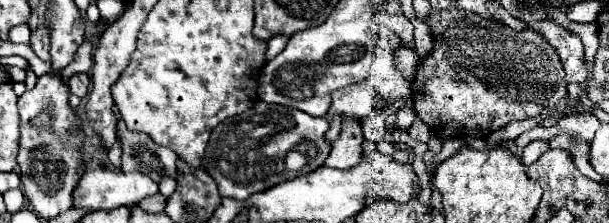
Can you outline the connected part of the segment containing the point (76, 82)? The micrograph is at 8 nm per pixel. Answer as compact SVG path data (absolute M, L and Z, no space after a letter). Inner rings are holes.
M86 73L75 74L71 76L71 82L69 82L69 90L73 94L77 94L79 98L83 98L85 94L89 92L89 76Z

